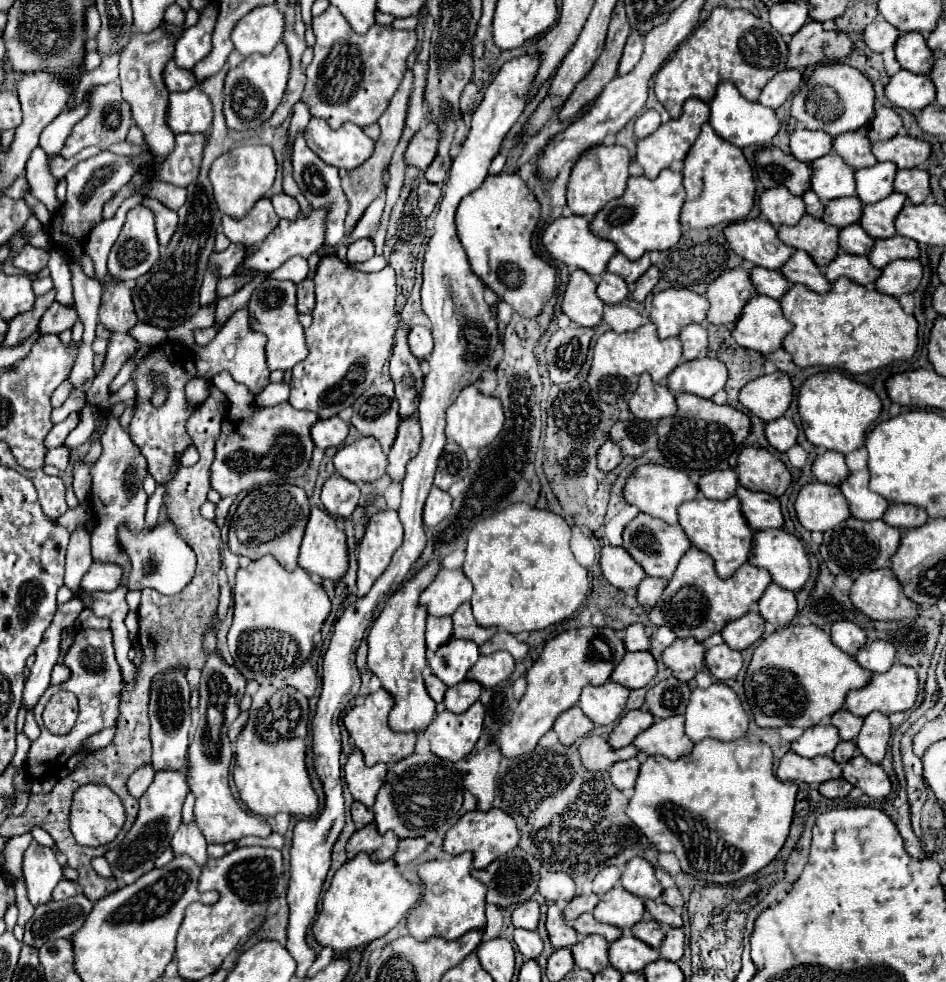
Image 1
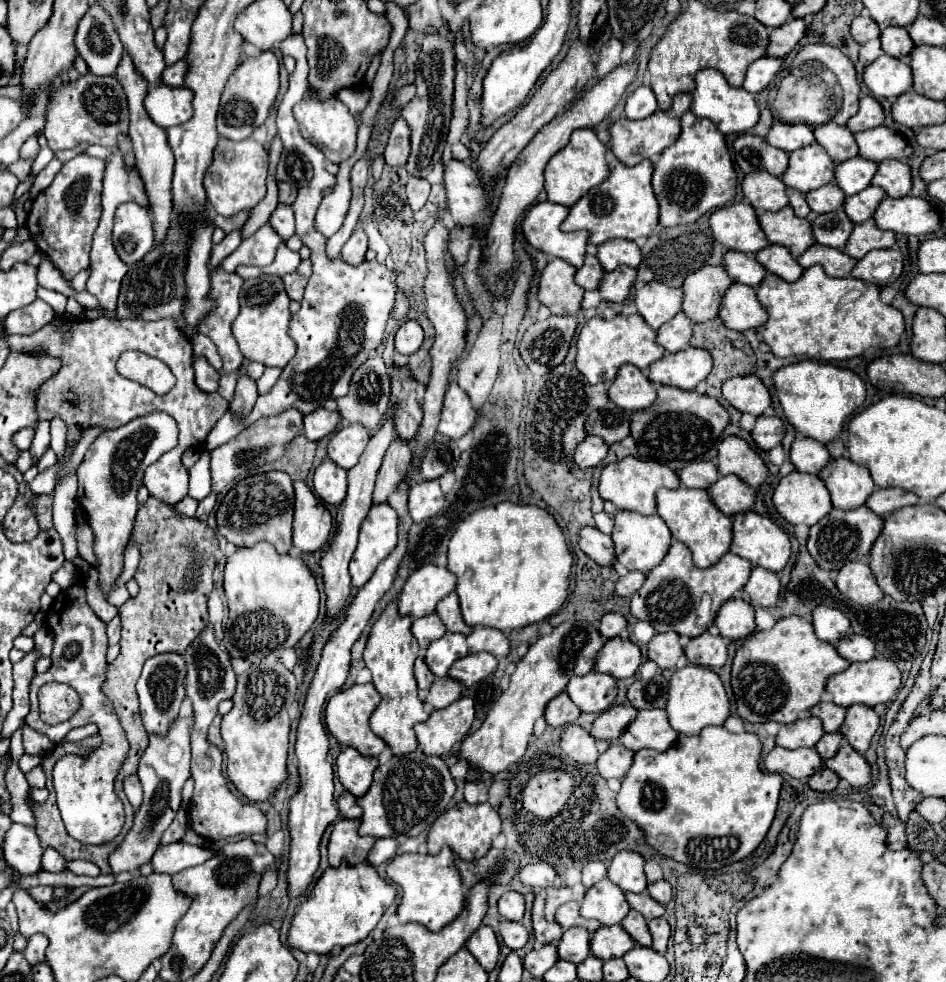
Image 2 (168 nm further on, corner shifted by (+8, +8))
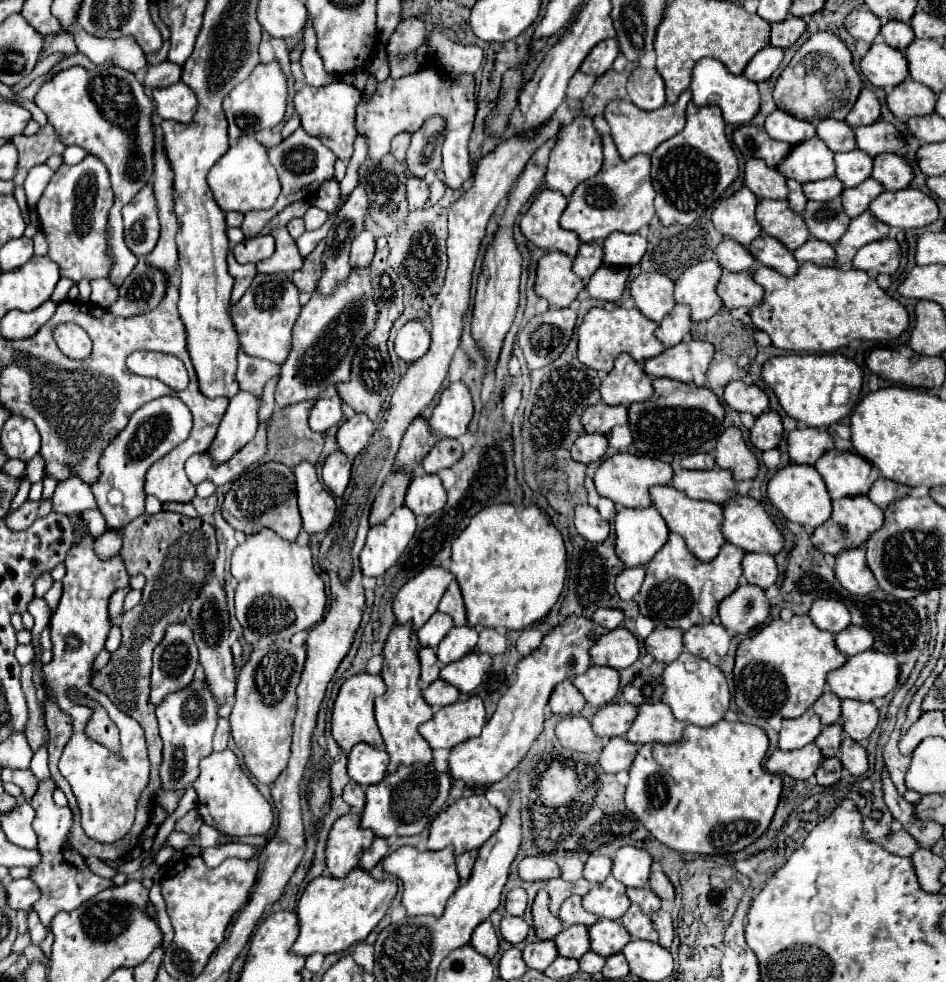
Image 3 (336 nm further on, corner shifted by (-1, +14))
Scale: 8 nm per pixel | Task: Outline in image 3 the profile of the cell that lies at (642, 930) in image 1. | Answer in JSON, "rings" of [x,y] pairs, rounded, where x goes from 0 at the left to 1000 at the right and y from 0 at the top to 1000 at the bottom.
{"rings":[[[665,923],[665,927],[661,929],[661,933],[656,935],[659,943],[665,947],[667,955],[678,955],[678,957],[686,957],[686,959],[695,959],[695,947],[690,945],[690,939],[684,931],[680,931],[680,927],[675,923]]]}

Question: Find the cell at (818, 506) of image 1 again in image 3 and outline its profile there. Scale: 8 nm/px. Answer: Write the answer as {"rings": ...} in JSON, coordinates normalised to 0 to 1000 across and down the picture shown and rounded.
{"rings":[[[832,473],[830,477],[826,477],[817,489],[811,495],[811,505],[815,507],[817,515],[828,521],[828,525],[836,532],[842,534],[855,534],[855,536],[868,536],[874,527],[878,527],[878,507],[876,501],[872,499],[872,491],[868,487],[868,483],[864,483],[864,479],[859,475],[851,475],[851,473]]]}

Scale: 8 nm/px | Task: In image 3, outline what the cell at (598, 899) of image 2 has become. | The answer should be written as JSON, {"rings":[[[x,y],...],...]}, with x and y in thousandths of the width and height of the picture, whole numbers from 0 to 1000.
{"rings":[[[648,892],[640,894],[637,900],[629,900],[623,910],[616,912],[616,925],[635,935],[652,937],[665,925],[665,914],[661,910],[661,902],[652,898]]]}

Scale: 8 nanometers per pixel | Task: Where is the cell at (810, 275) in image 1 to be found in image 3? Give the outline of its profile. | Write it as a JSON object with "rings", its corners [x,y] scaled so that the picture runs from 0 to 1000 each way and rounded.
{"rings":[[[802,240],[792,251],[792,257],[809,271],[826,277],[828,281],[838,281],[845,275],[845,267],[838,263],[838,257],[832,255],[826,246],[821,246],[817,240]]]}

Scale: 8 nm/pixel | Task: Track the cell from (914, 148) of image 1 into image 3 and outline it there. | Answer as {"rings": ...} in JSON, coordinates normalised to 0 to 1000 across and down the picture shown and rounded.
{"rings":[[[927,122],[925,126],[904,130],[904,141],[906,141],[906,151],[919,159],[927,159],[931,155],[950,157],[957,151],[957,143],[950,136],[950,132],[936,122]]]}

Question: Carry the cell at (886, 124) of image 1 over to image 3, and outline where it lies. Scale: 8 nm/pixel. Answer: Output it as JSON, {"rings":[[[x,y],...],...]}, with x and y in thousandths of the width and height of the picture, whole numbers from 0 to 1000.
{"rings":[[[912,90],[902,112],[895,116],[893,124],[910,124],[910,126],[897,126],[897,128],[914,128],[916,124],[927,124],[931,120],[931,106],[927,102],[927,98],[919,92],[919,90]]]}

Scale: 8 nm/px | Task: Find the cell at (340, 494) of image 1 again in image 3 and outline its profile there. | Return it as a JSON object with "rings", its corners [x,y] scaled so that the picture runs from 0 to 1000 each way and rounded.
{"rings":[[[352,460],[341,473],[341,491],[354,503],[363,505],[371,487],[371,468],[363,460]]]}

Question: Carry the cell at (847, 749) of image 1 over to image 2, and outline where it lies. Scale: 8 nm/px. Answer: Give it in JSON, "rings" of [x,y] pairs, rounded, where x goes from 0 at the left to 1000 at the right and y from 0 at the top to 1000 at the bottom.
{"rings":[[[879,745],[879,747],[871,747],[865,758],[863,758],[863,766],[869,770],[869,774],[875,774],[884,768],[884,764],[888,762],[890,758],[890,749],[888,745]]]}

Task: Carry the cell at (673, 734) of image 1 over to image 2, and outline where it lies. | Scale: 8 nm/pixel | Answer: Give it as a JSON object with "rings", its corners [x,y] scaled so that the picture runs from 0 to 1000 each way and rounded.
{"rings":[[[674,723],[672,733],[662,741],[655,756],[670,766],[679,762],[689,762],[700,766],[706,760],[710,760],[715,752],[717,745],[708,741],[702,723]]]}

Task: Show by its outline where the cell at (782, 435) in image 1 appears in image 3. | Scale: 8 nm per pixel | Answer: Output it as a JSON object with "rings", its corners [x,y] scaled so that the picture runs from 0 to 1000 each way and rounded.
{"rings":[[[811,418],[807,420],[798,434],[794,436],[794,452],[800,454],[802,458],[815,458],[819,456],[828,446],[828,430],[826,424],[819,418]]]}

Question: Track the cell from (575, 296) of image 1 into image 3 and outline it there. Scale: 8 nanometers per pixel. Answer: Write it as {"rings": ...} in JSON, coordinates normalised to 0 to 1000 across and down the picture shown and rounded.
{"rings":[[[580,257],[568,269],[566,297],[587,314],[601,314],[618,293],[616,285],[606,279],[606,265],[595,257]]]}

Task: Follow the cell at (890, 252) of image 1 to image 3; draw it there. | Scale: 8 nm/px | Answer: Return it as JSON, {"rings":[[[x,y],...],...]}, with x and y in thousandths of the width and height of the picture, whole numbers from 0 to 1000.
{"rings":[[[916,214],[910,220],[902,222],[895,236],[893,236],[893,240],[883,248],[885,269],[891,271],[891,269],[900,267],[908,253],[912,253],[919,246],[938,242],[940,236],[942,236],[942,232],[936,230],[931,224],[927,224],[921,214]]]}

